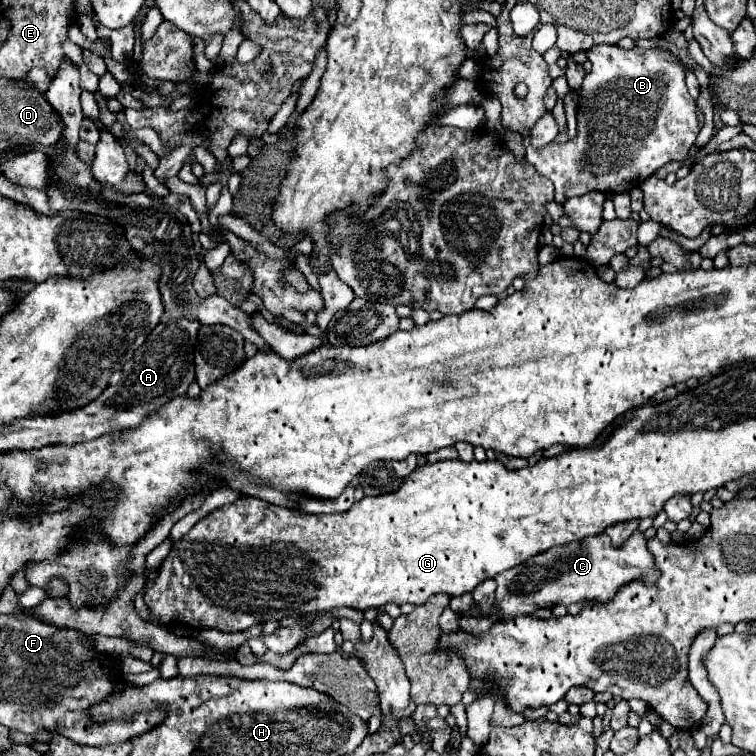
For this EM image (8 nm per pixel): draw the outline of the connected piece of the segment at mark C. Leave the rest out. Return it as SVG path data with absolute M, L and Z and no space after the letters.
M634 531L622 547L614 547L606 533L584 537L576 543L566 543L552 547L544 553L534 555L526 565L516 565L500 575L496 599L500 605L500 617L514 619L520 615L530 615L540 607L554 607L558 603L572 605L578 601L588 603L608 603L614 595L632 581L642 581L644 585L656 583L660 571L654 565L654 557L646 547L646 537L640 531Z

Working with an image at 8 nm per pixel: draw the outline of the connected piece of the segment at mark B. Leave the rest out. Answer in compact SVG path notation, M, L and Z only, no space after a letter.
M596 45L588 51L588 59L592 63L592 71L584 77L582 87L578 91L578 109L576 109L576 119L578 119L578 135L566 143L552 143L546 145L538 151L534 151L534 147L528 143L528 133L522 135L524 139L524 147L526 147L526 161L530 165L536 167L536 171L544 177L548 177L554 183L554 201L556 203L564 203L570 197L580 197L588 191L600 191L600 193L624 193L628 189L638 187L646 177L650 177L652 173L656 173L664 163L668 161L684 161L688 149L694 145L698 133L700 133L700 123L698 123L698 115L696 115L696 101L690 97L688 89L686 89L686 67L682 61L678 61L674 55L670 55L670 51L664 49L622 49L618 45Z

